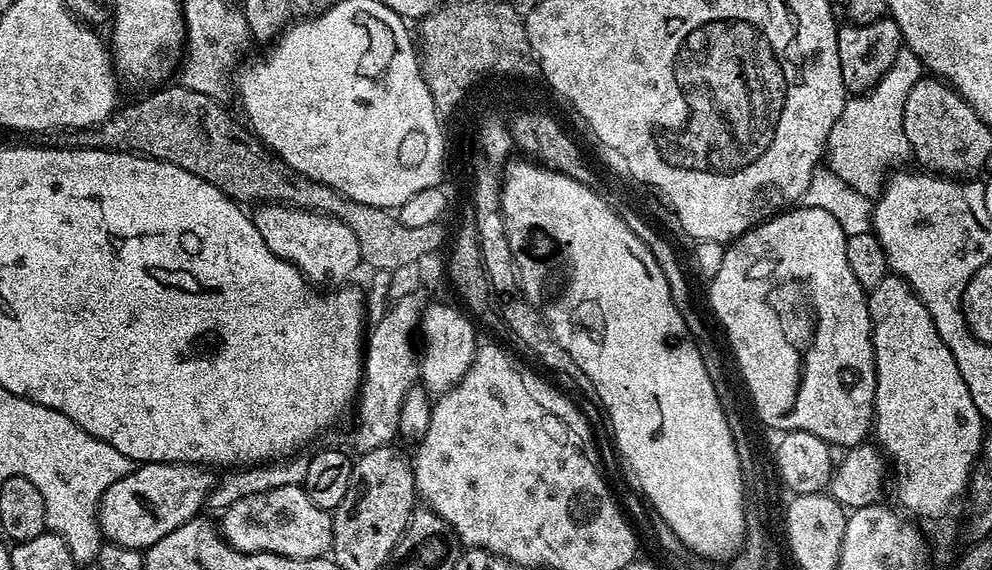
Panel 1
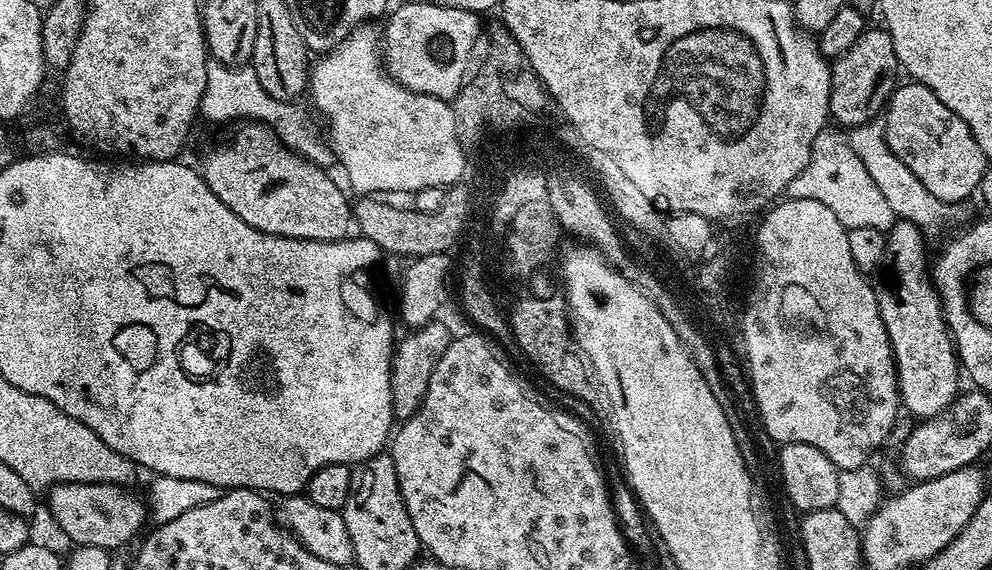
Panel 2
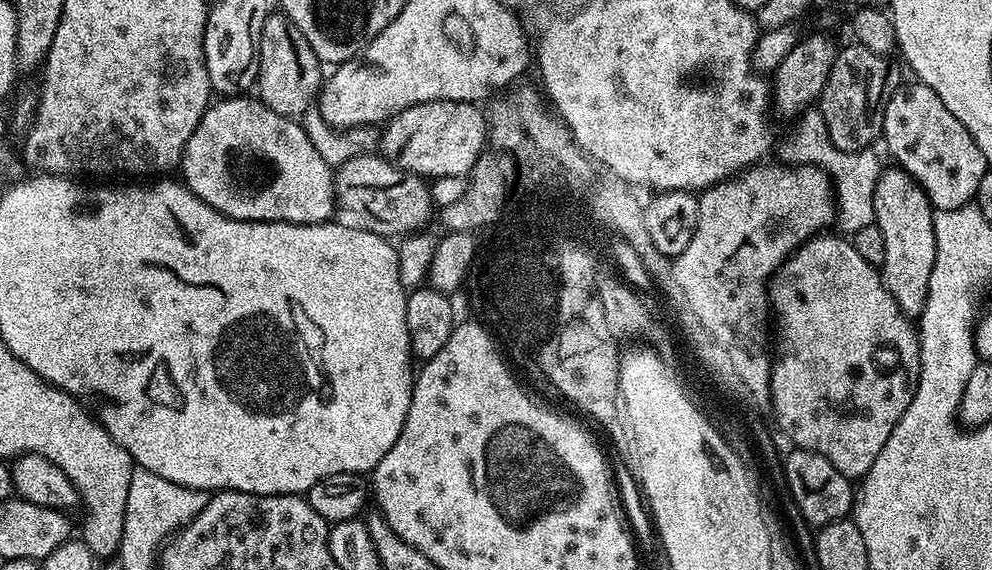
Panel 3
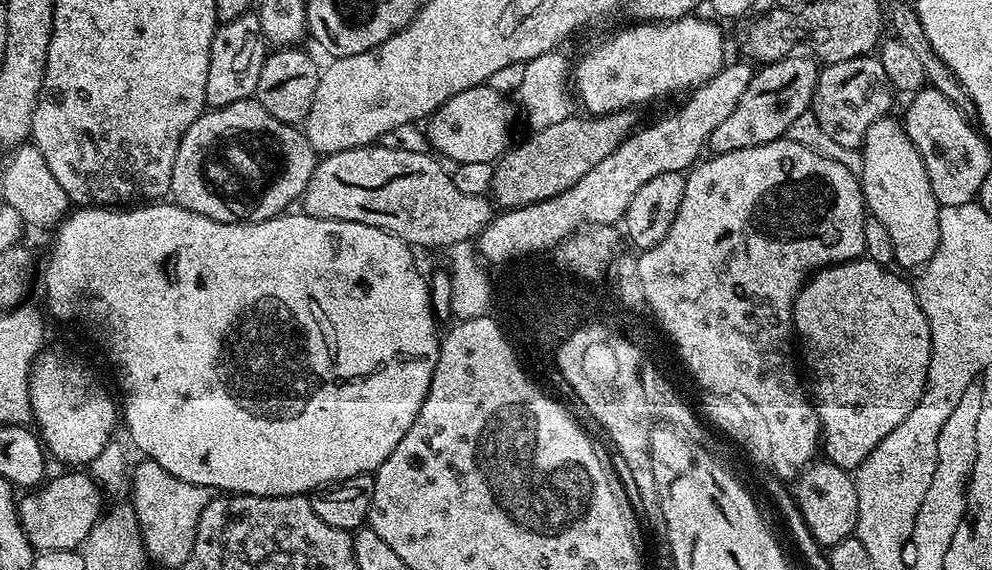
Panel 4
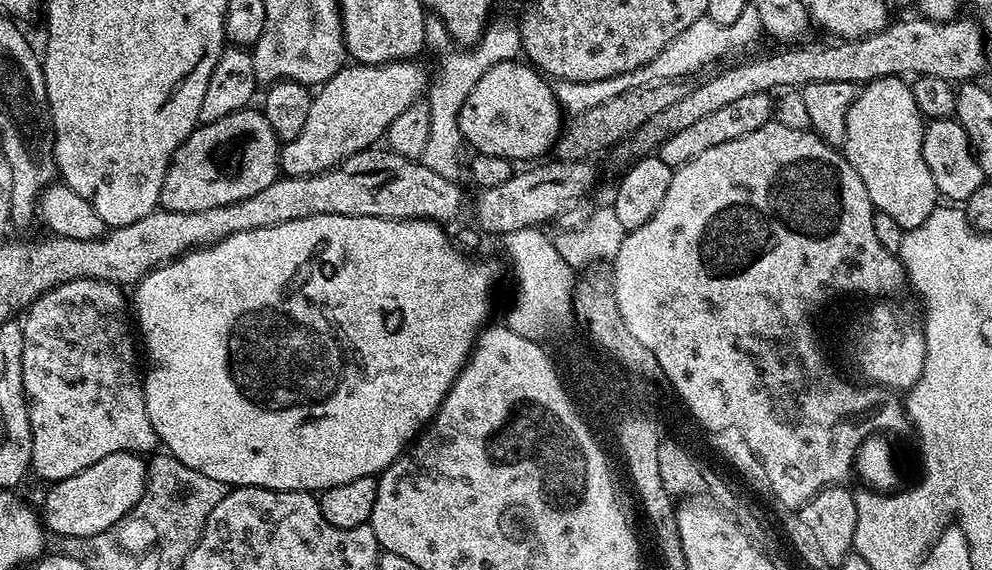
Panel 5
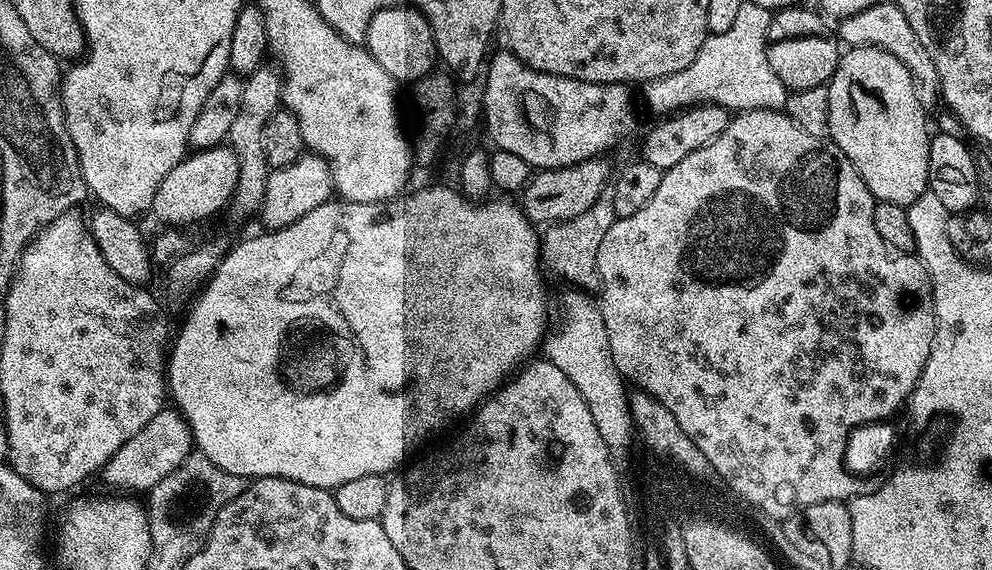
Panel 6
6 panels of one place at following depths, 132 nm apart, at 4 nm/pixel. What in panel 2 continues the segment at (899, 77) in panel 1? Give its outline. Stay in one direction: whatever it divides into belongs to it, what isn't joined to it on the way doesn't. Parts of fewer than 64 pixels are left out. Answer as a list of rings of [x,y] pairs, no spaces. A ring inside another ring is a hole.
[[[877,118],[868,124],[851,129],[847,133],[847,138],[854,154],[858,154],[858,158],[862,160],[862,166],[866,166],[870,178],[874,178],[874,184],[878,186],[878,190],[882,190],[882,195],[885,196],[890,210],[896,217],[909,220],[929,233],[936,232],[947,224],[963,225],[969,219],[967,203],[947,204],[934,198],[934,194],[930,194],[930,190],[926,190],[926,186],[922,186],[922,182],[918,182],[918,177],[907,168],[906,162],[902,162],[902,158],[898,158],[898,154],[890,150],[886,142],[883,119]]]

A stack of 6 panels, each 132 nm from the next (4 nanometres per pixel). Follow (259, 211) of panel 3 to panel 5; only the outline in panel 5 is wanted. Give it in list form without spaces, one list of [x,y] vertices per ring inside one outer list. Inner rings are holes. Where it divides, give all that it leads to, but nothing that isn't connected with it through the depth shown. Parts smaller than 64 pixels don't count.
[[[249,106],[234,114],[226,114],[226,118],[218,118],[218,122],[200,124],[182,142],[182,146],[172,155],[170,166],[166,170],[166,178],[162,182],[162,194],[159,207],[166,212],[193,212],[194,210],[214,210],[216,206],[230,206],[232,202],[242,202],[242,198],[250,198],[258,194],[258,190],[266,190],[270,182],[281,175],[280,149],[282,142],[274,134],[270,122],[266,122],[263,111]]]

